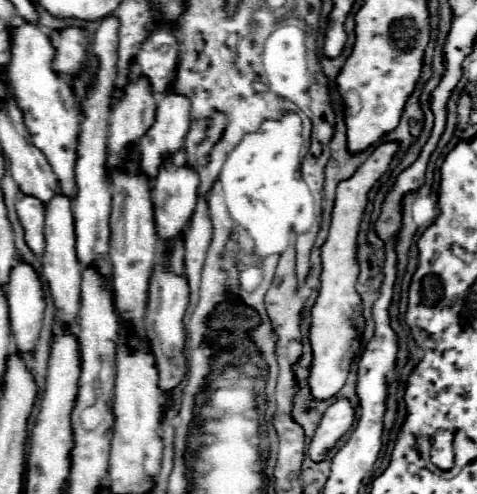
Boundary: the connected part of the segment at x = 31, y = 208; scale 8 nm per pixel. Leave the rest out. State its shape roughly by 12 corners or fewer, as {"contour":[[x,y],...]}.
{"contour":[[38,199],[16,203],[24,239],[30,251],[42,257],[44,207]]}

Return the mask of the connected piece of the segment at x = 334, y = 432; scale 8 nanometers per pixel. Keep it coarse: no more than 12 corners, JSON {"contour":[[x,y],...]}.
{"contour":[[336,399],[324,413],[308,447],[316,463],[352,427],[354,409]]}

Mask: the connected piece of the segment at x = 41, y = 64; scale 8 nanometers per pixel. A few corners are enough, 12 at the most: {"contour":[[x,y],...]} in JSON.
{"contour":[[38,25],[14,27],[8,77],[34,147],[74,199],[82,117]]}

